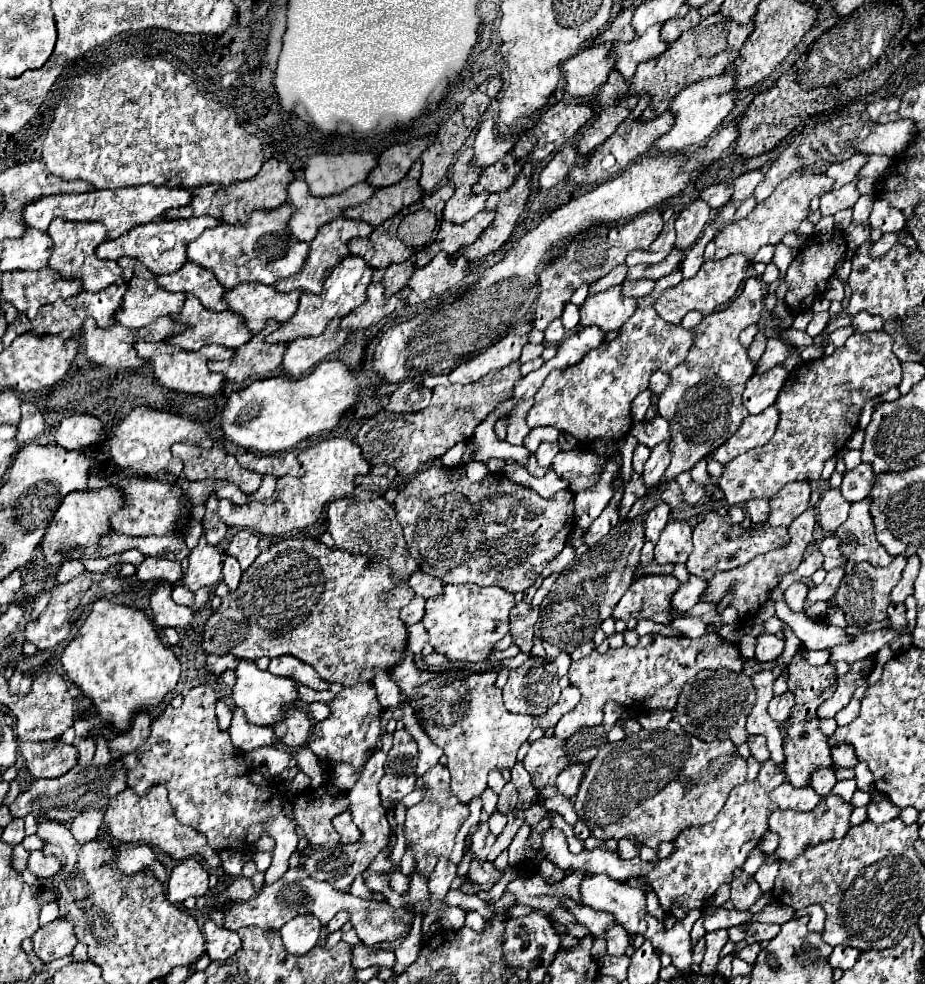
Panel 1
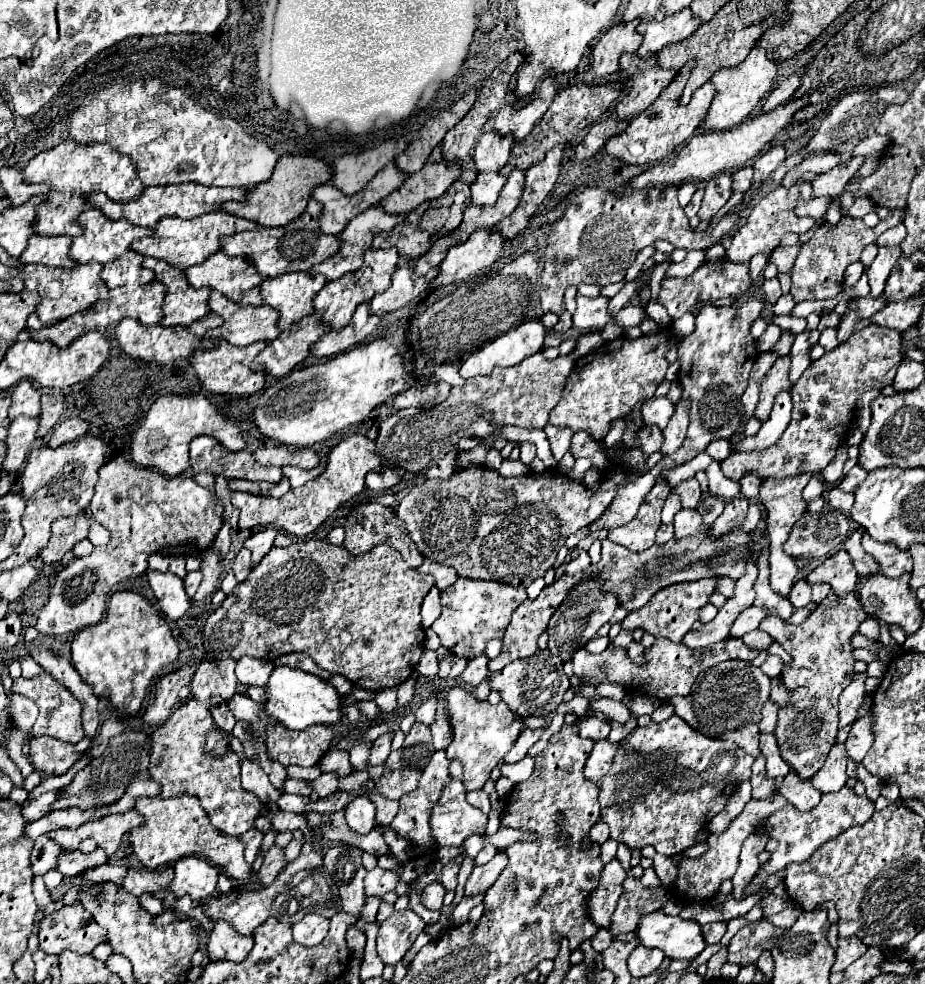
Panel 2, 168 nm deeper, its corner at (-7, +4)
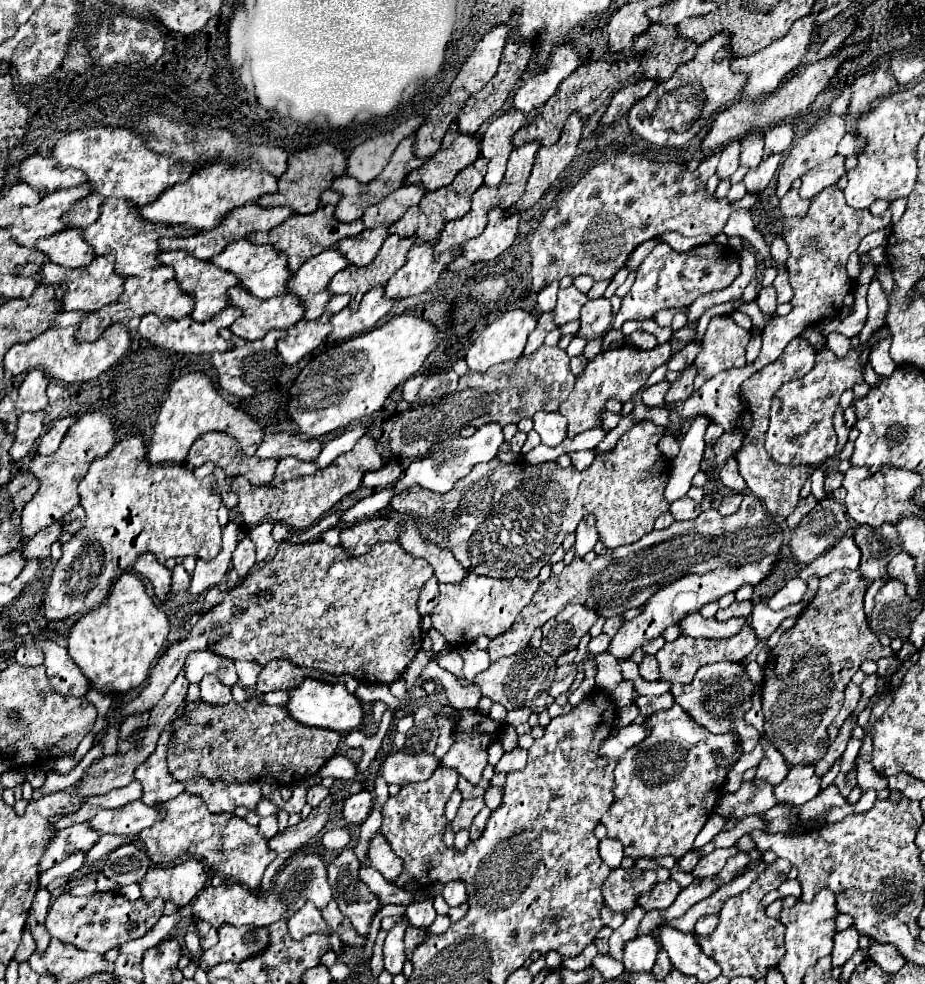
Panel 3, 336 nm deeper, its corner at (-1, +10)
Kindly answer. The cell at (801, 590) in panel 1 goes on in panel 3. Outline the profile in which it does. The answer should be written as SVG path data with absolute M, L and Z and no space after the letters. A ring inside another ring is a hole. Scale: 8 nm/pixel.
M794 577L774 597L768 599L768 607L774 611L780 611L792 603L800 603L804 591L806 591L806 581L802 581L800 577Z

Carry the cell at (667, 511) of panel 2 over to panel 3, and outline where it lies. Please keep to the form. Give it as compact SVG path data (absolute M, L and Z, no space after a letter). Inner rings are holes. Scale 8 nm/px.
M708 417L692 419L692 425L682 439L682 445L680 445L682 449L680 449L678 457L672 461L672 473L670 473L670 481L666 487L666 497L670 503L688 493L688 489L692 485L692 477L700 469L700 461L702 461L704 447L706 447L704 433L710 423L712 421L708 421Z

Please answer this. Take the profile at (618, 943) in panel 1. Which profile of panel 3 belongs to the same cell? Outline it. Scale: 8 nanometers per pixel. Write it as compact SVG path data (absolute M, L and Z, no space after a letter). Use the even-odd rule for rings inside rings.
M636 867L630 869L614 869L604 881L602 897L606 905L616 913L630 913L636 907L636 899L640 893L648 893L656 885L656 871L640 871Z

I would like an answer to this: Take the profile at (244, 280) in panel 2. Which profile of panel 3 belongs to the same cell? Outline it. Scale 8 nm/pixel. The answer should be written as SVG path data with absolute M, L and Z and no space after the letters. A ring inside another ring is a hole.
M236 241L236 245L230 245L228 251L216 255L212 259L212 263L216 263L220 269L236 273L240 277L240 283L246 285L246 289L260 299L270 299L270 297L286 293L288 281L294 275L288 269L288 259L282 251L278 251L274 247L268 247L268 245L254 245L250 241Z

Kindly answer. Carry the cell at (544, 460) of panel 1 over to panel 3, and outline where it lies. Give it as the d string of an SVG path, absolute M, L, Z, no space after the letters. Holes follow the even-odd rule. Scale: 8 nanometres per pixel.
M540 411L532 417L534 421L534 431L540 435L542 443L548 447L556 447L566 439L566 421L564 415L556 413L546 413Z

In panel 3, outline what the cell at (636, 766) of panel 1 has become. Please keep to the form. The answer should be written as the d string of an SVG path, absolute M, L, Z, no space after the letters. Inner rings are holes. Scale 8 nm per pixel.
M674 705L668 711L658 711L648 717L646 725L652 727L648 739L640 745L628 749L624 757L618 759L614 769L614 803L604 813L602 823L608 829L608 837L622 841L624 857L662 857L672 855L674 859L682 859L694 847L696 835L706 825L708 817L712 815L720 789L726 783L726 773L734 761L734 753L738 745L732 737L708 733L702 725L698 725L680 705Z

